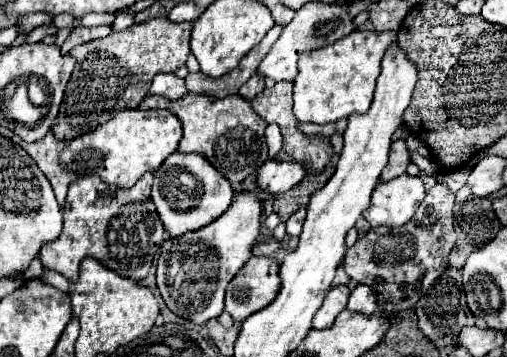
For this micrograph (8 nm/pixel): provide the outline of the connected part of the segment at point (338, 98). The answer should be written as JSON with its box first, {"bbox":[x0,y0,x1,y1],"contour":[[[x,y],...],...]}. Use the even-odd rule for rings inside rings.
{"bbox":[293,30,397,124],"contour":[[[355,30],[349,36],[311,50],[299,58],[299,74],[293,86],[295,116],[299,122],[327,124],[337,122],[353,112],[367,112],[371,106],[377,76],[381,74],[381,58],[397,40],[397,32]]]}

